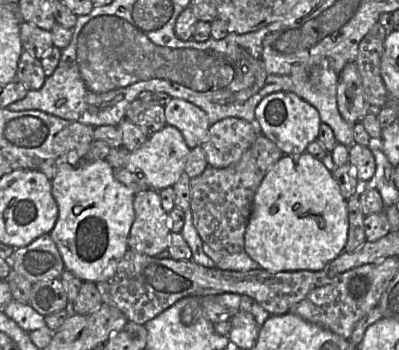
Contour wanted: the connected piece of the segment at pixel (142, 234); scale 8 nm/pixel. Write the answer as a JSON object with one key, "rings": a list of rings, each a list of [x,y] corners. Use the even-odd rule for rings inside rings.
{"rings":[[[149,188],[135,194],[133,208],[135,219],[128,236],[129,249],[150,257],[166,251],[171,231],[159,191]]]}

